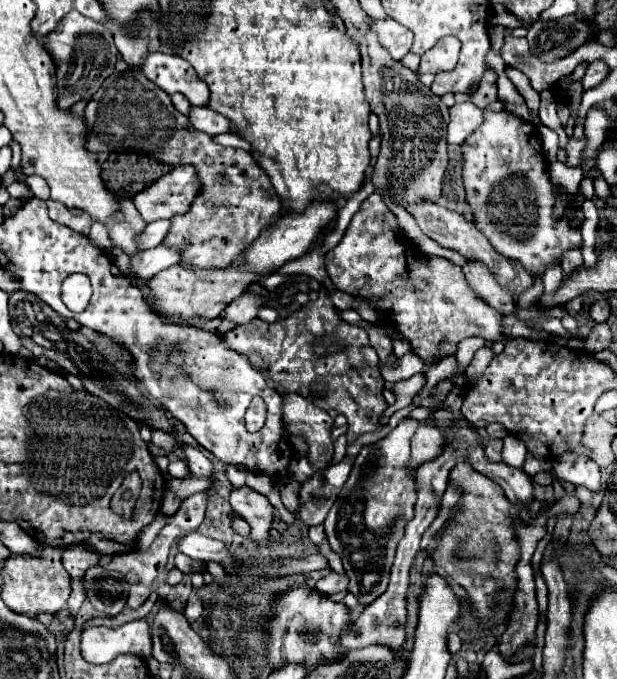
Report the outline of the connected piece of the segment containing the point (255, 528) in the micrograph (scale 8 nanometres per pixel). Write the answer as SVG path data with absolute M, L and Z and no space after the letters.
M246 485L244 487L232 487L230 505L252 527L250 537L264 541L268 535L272 517L274 517L274 507L268 501L268 497L254 491L252 487L246 487Z

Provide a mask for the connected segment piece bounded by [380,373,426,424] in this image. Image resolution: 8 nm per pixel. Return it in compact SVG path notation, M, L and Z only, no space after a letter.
M418 373L418 375L414 375L414 377L410 377L410 379L404 379L404 381L398 381L398 383L394 383L394 393L396 393L396 403L389 406L386 411L384 411L384 415L382 415L381 423L387 424L389 418L398 411L398 409L404 409L404 407L408 407L410 405L410 399L422 389L422 385L426 383L426 379L424 379L424 375L422 373Z

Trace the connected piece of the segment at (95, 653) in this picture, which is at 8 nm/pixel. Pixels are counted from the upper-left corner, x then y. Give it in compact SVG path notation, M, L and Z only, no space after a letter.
M140 619L118 629L88 627L82 631L80 649L88 663L110 663L122 653L132 653L148 661L152 657L149 625Z

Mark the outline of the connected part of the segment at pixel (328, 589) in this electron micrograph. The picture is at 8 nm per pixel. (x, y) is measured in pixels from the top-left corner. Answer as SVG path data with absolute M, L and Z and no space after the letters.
M330 571L328 575L324 575L316 583L316 589L322 591L322 593L340 593L340 591L346 591L346 587L348 587L348 579L344 575L334 573L334 571Z

